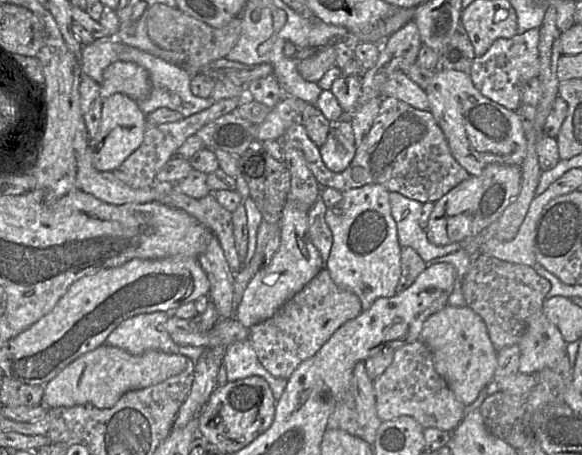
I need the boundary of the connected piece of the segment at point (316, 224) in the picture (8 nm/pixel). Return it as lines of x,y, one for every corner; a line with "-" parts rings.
319,197
307,212
309,236
313,245
318,249
323,261
323,268
329,258
333,235
325,221
325,213
328,207

